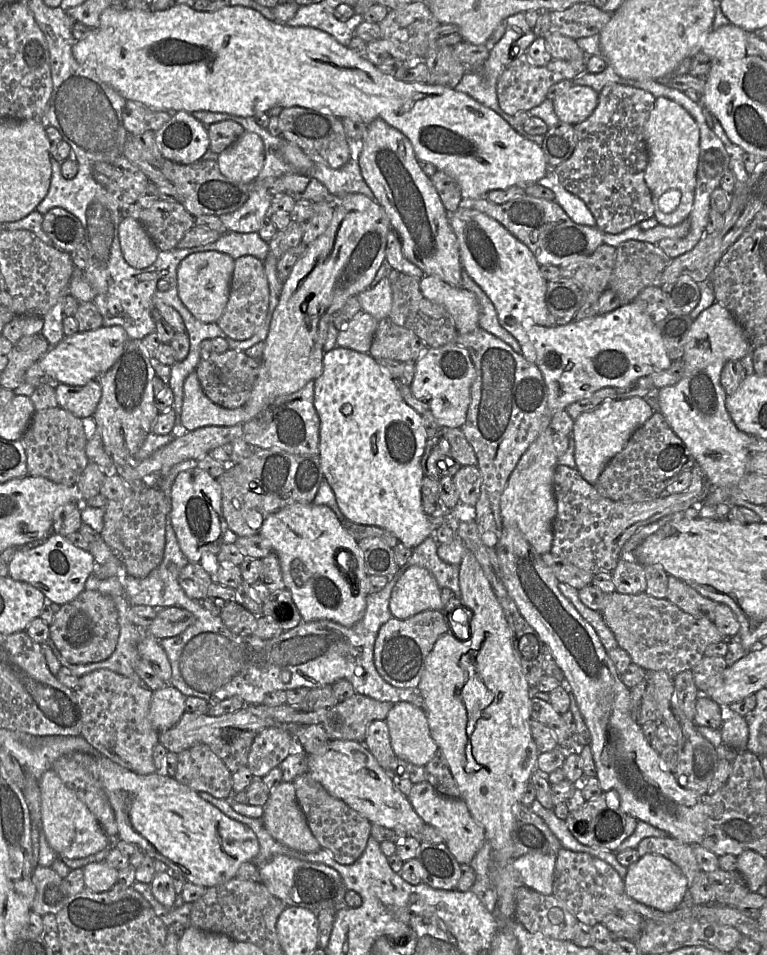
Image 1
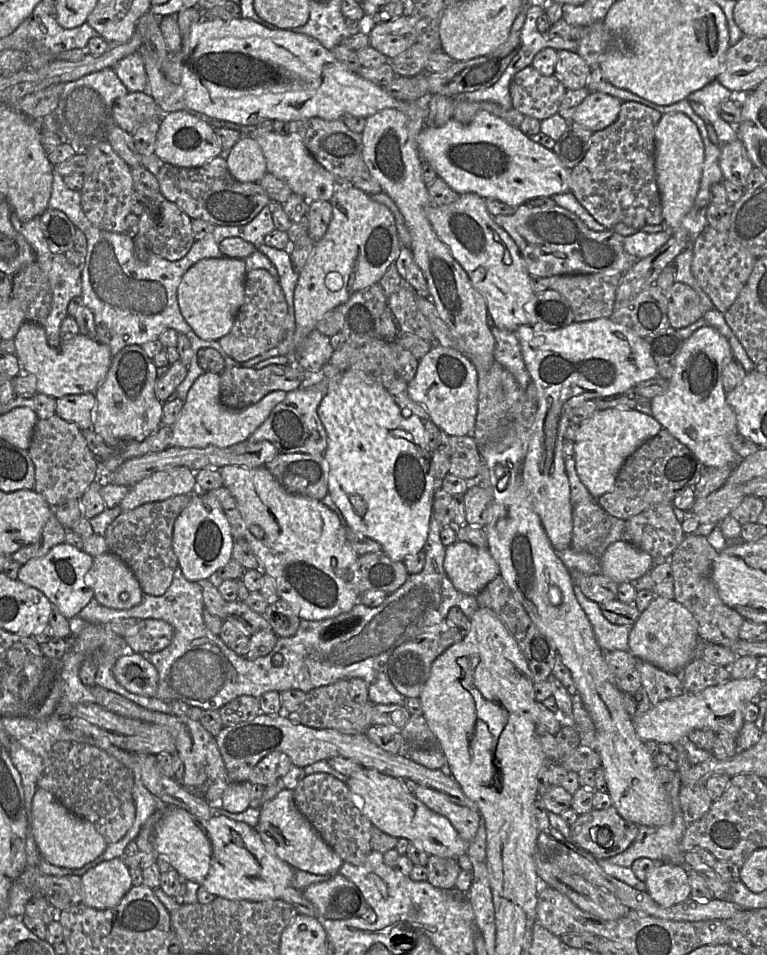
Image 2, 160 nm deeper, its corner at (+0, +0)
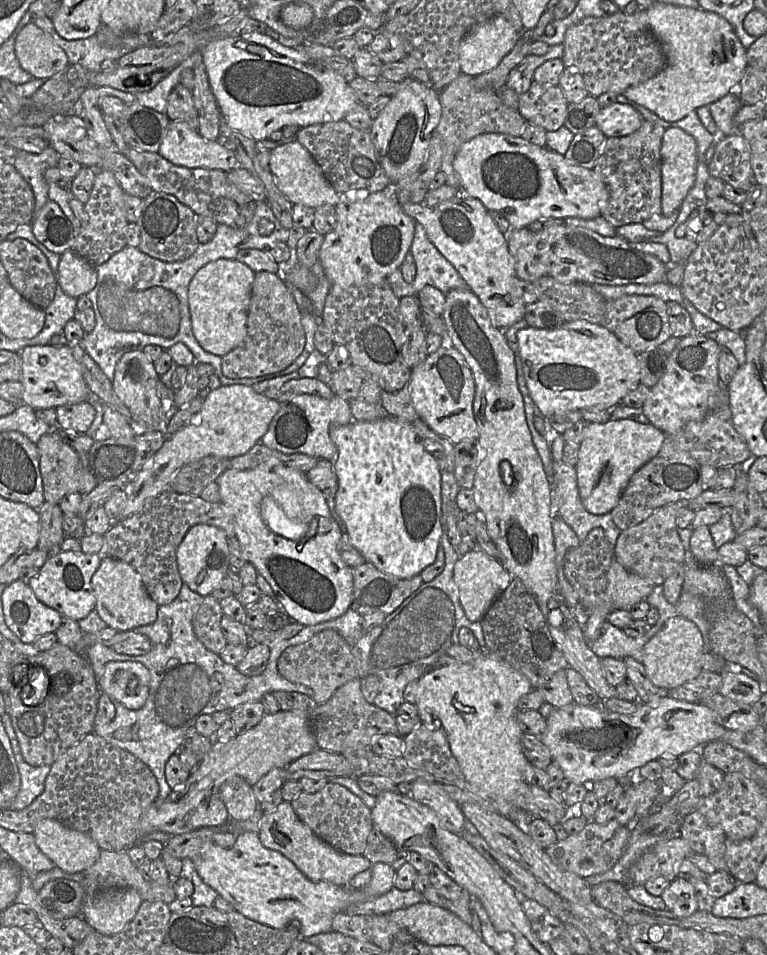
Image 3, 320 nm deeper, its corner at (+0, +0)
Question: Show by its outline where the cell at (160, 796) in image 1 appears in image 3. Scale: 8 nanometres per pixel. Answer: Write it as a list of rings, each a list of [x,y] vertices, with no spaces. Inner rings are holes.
[[[241,832],[231,848],[222,848],[214,842],[192,860],[202,880],[228,901],[236,911],[258,923],[283,929],[292,921],[300,924],[300,935],[307,939],[332,931],[334,916],[355,903],[377,897],[394,887],[396,871],[390,864],[372,864],[370,883],[360,889],[340,886],[306,877],[296,865],[276,850],[265,847],[257,833]]]

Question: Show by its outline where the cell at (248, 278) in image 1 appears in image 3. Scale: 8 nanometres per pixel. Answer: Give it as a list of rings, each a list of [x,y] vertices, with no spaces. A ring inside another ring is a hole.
[[[268,271],[255,273],[248,311],[246,336],[243,341],[222,357],[222,373],[227,378],[256,378],[280,372],[290,366],[303,352],[306,337],[302,324],[302,312],[279,275]]]

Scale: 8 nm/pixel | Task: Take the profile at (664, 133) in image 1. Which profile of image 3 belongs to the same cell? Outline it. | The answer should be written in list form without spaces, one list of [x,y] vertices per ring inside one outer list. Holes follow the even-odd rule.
[[[678,127],[665,129],[661,144],[661,207],[663,215],[680,209],[694,184],[698,164],[694,137]]]

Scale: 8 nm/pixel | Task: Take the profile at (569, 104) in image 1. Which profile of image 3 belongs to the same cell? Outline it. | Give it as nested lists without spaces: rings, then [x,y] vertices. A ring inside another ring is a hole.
[[[614,102],[600,109],[595,126],[606,137],[622,137],[637,131],[643,120],[640,112],[630,105]]]

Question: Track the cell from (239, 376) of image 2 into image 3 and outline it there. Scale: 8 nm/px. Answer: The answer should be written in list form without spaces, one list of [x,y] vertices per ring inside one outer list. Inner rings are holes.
[[[318,378],[292,379],[284,383],[279,389],[266,389],[262,392],[257,390],[256,386],[258,386],[258,383],[252,385],[255,392],[282,404],[301,394],[311,394],[326,399],[335,395],[329,385],[323,383]]]

